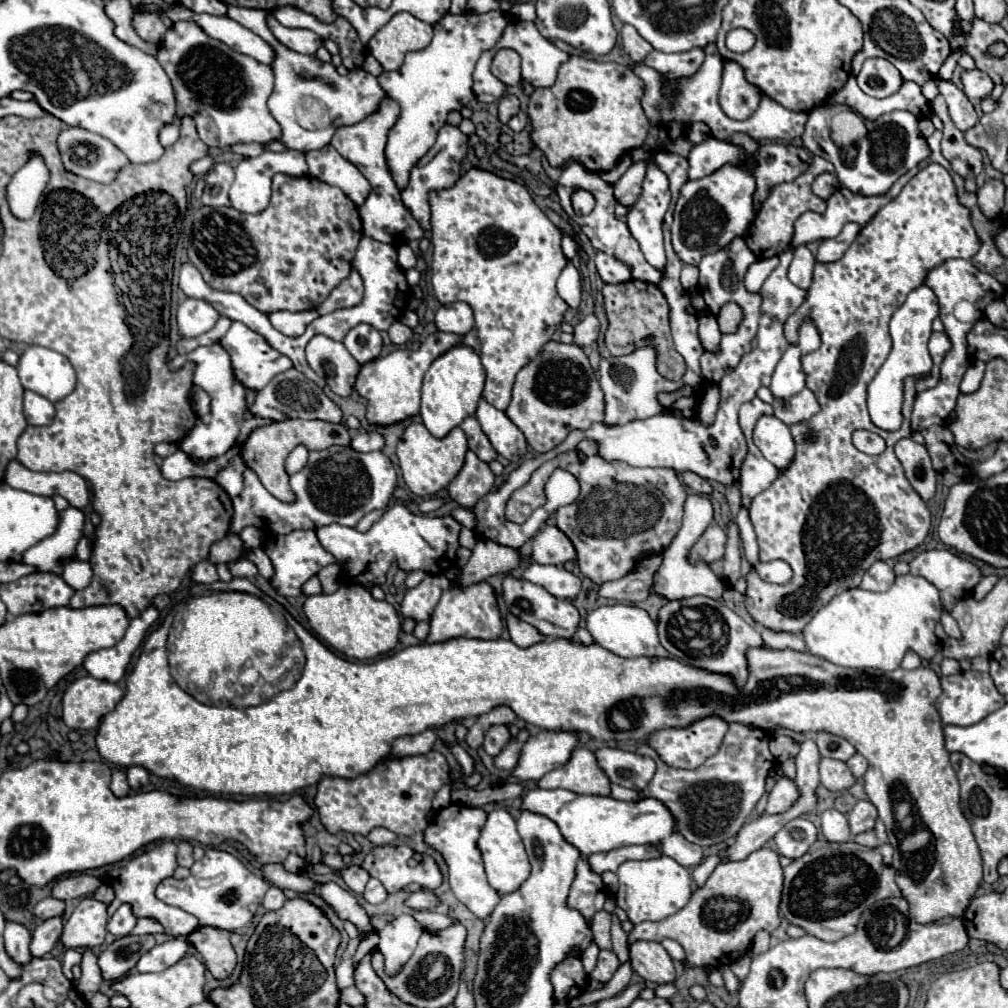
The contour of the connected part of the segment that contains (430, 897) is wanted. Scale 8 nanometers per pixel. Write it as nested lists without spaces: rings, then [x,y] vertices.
[[[431,890],[415,892],[407,900],[407,906],[411,906],[413,910],[433,910],[437,904],[439,904],[439,898]]]

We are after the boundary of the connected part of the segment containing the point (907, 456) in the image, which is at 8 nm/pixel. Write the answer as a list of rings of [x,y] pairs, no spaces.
[[[903,438],[895,444],[895,454],[905,468],[905,476],[915,488],[915,492],[929,502],[937,490],[937,472],[931,466],[931,458],[925,446],[917,444],[913,438]]]

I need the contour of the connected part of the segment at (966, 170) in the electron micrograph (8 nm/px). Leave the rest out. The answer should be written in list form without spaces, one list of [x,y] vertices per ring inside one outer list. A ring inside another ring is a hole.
[[[939,94],[933,102],[931,102],[933,112],[943,120],[945,128],[943,128],[943,140],[941,140],[941,152],[943,156],[951,162],[953,170],[963,176],[977,176],[983,170],[983,154],[979,148],[973,148],[965,142],[963,132],[951,122],[949,114],[947,114],[947,104],[943,100],[943,96]]]

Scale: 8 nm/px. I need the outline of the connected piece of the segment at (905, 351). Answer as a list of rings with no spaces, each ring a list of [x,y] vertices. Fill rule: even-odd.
[[[919,286],[915,288],[903,306],[899,306],[891,318],[889,324],[889,334],[893,340],[893,348],[891,354],[887,356],[887,360],[883,362],[883,366],[879,368],[877,376],[871,380],[871,384],[867,386],[867,408],[869,408],[869,416],[871,422],[881,428],[881,430],[899,430],[901,422],[903,422],[903,382],[907,376],[919,376],[919,374],[927,374],[933,366],[927,342],[931,338],[931,324],[933,320],[939,316],[939,300],[935,296],[935,292],[929,286]]]

